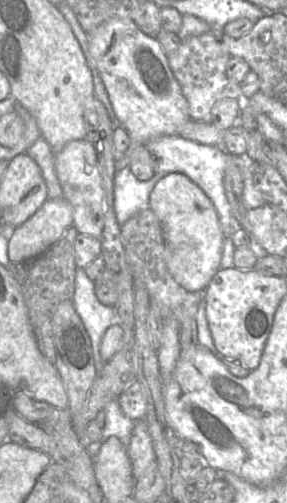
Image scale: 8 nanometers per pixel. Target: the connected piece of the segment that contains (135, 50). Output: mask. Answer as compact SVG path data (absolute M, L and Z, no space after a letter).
M115 19L99 25L88 36L89 51L108 92L117 123L129 135L130 145L124 157L115 162L115 171L129 166L135 150L163 135L178 135L190 120L188 104L181 87L170 69L167 55L156 38L144 34L132 19Z

